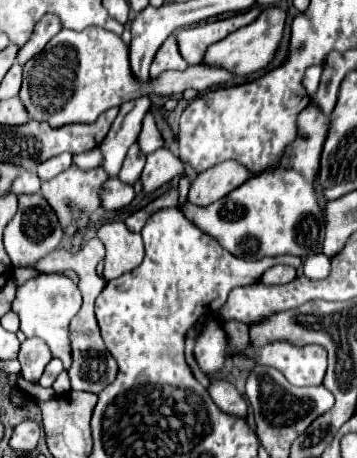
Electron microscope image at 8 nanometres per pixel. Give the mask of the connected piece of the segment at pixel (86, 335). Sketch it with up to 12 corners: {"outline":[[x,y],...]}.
{"outline":[[83,292],[71,330],[71,388],[99,394],[117,376]]}

